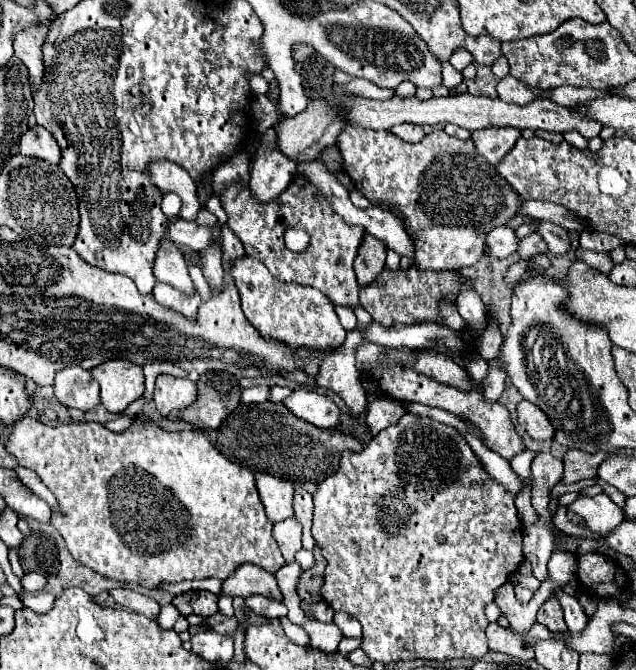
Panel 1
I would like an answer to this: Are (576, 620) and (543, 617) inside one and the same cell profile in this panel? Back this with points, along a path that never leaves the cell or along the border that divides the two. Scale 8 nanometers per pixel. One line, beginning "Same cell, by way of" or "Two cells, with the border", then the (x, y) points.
Two cells, with the border (552, 596), (557, 596), (559, 598), (559, 601), (561, 602), (561, 607), (563, 607), (564, 620), (566, 623), (566, 632)

